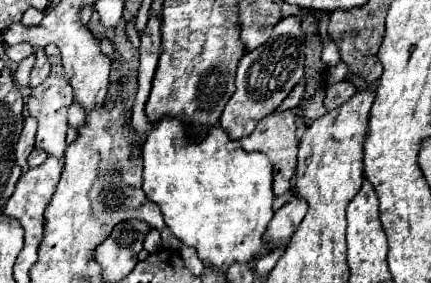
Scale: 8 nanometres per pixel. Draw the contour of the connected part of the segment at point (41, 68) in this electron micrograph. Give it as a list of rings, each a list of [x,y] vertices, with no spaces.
[[[35,47],[34,54],[38,57],[38,61],[36,61],[36,65],[32,69],[32,75],[30,75],[30,87],[40,85],[50,75],[50,67],[52,67],[50,61],[48,61],[48,57],[44,55],[44,49]]]

